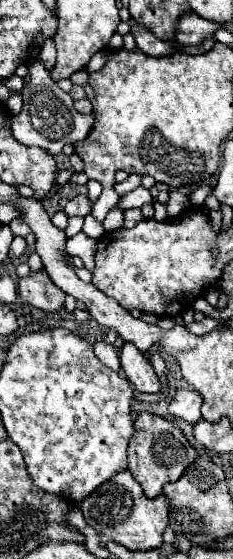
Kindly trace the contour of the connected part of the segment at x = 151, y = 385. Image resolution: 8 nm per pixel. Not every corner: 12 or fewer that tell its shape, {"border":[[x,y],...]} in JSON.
{"border":[[134,344],[122,346],[120,362],[136,392],[160,392],[150,360]]}

